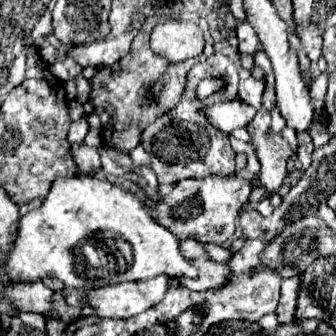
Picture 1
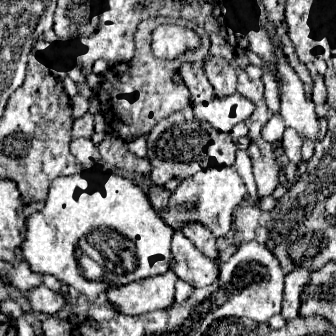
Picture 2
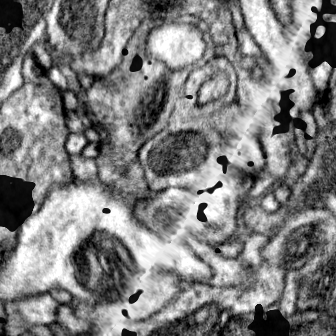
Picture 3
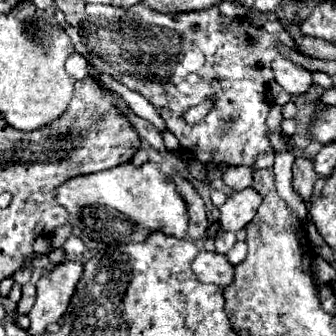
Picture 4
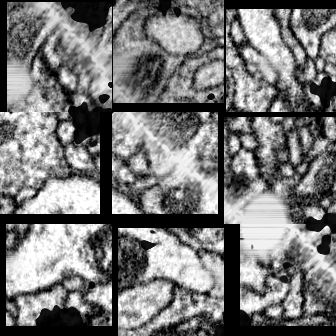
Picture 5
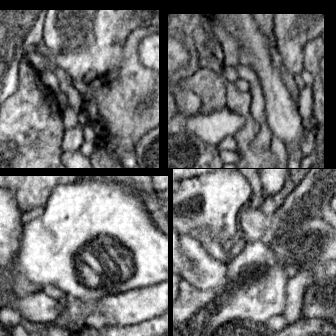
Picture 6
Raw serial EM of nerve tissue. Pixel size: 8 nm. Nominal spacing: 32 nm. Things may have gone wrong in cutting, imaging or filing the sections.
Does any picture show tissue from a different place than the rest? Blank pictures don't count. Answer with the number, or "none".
4

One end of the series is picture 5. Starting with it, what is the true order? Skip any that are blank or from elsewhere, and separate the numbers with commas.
5, 3, 1, 6, 2

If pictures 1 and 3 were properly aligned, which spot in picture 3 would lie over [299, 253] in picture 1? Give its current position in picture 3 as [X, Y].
[307, 245]

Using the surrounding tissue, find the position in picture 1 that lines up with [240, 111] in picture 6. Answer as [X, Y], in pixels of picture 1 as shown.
[251, 101]

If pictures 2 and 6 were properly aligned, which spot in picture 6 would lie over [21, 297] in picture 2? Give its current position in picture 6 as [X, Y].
[20, 305]

